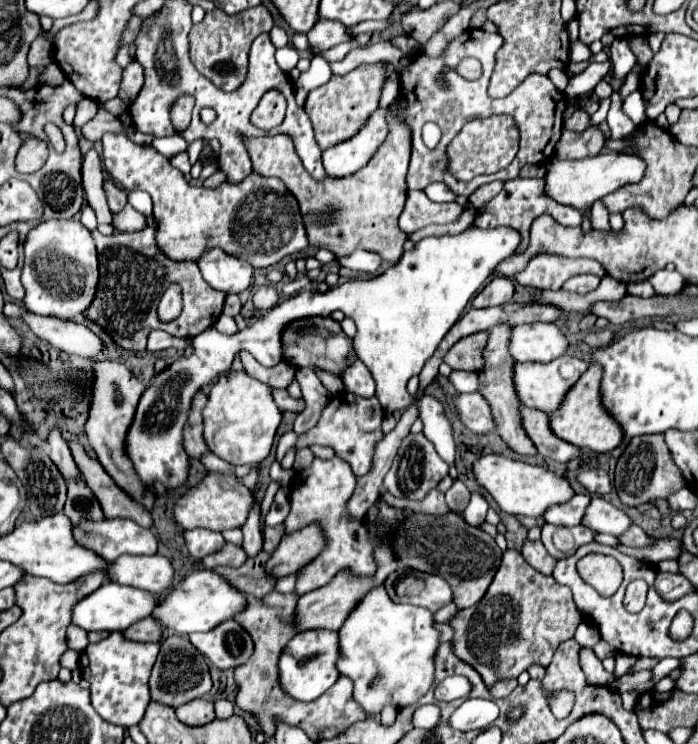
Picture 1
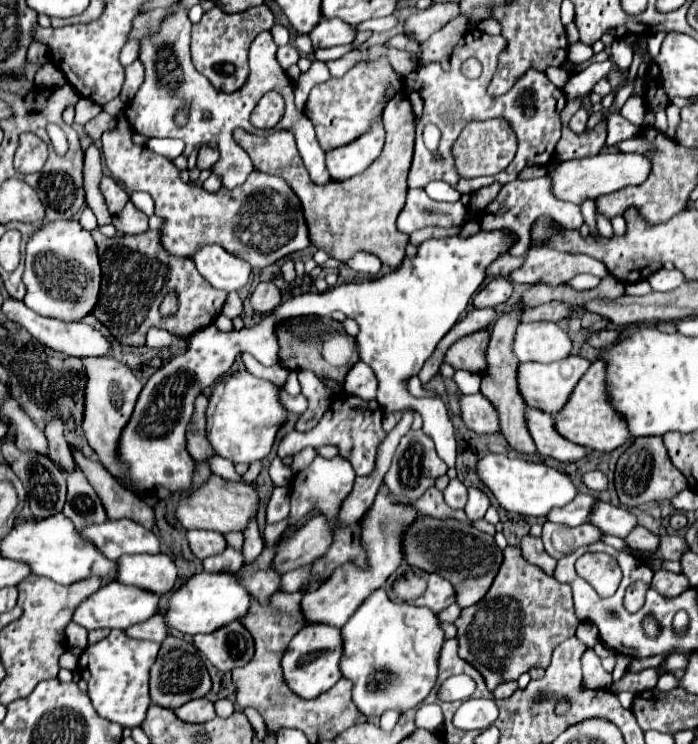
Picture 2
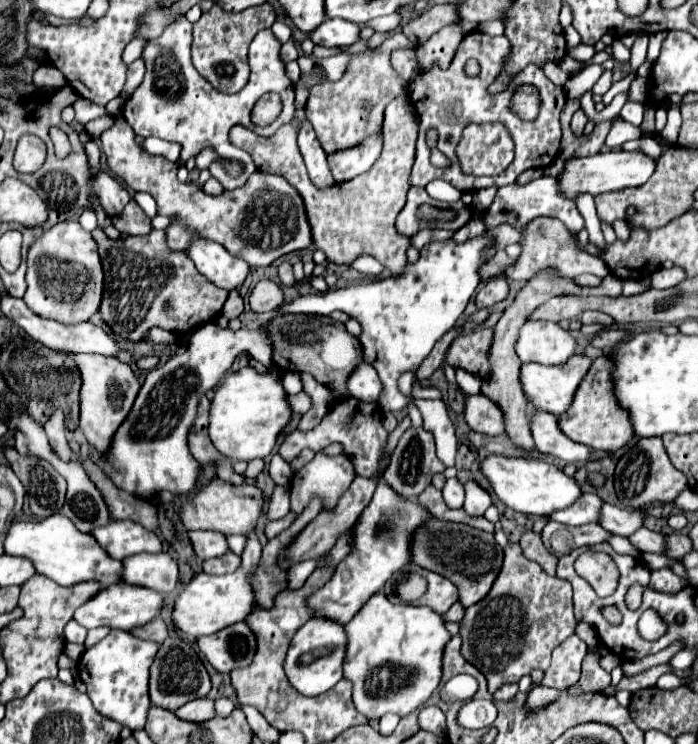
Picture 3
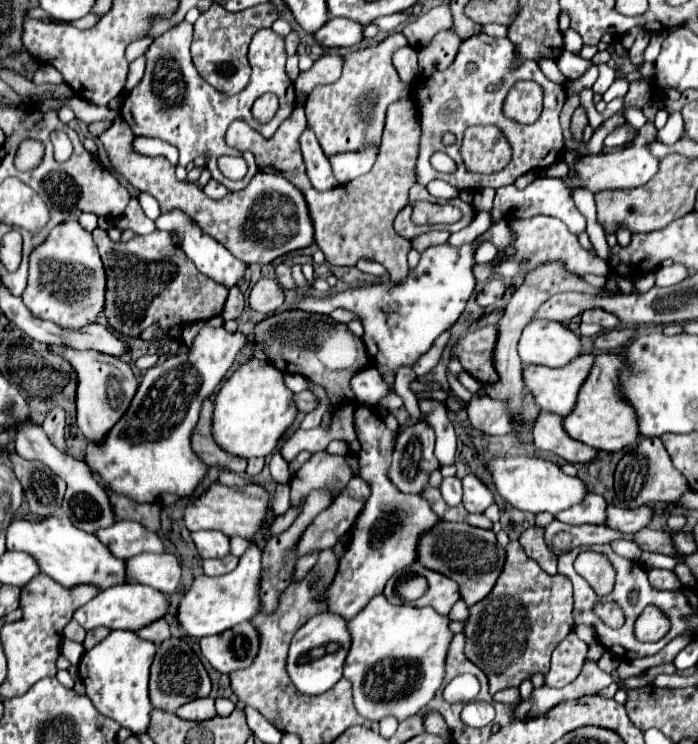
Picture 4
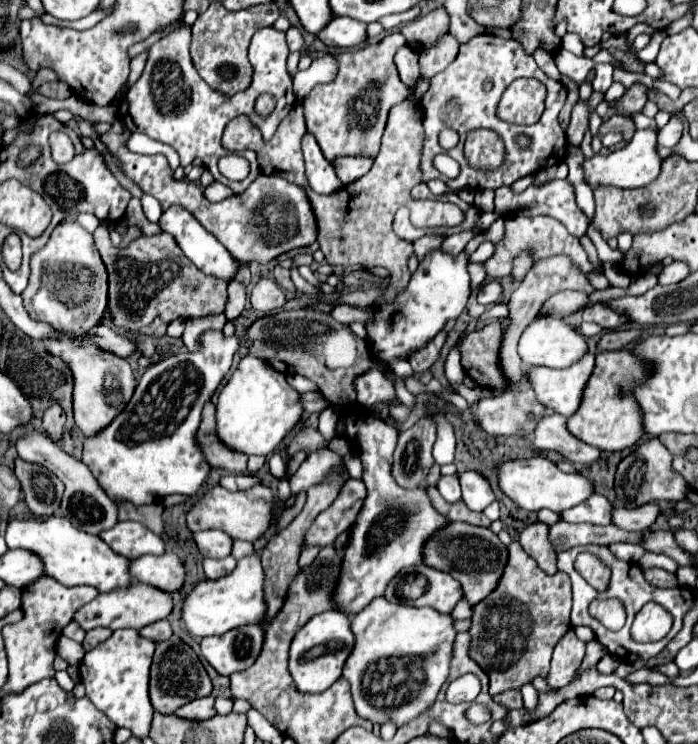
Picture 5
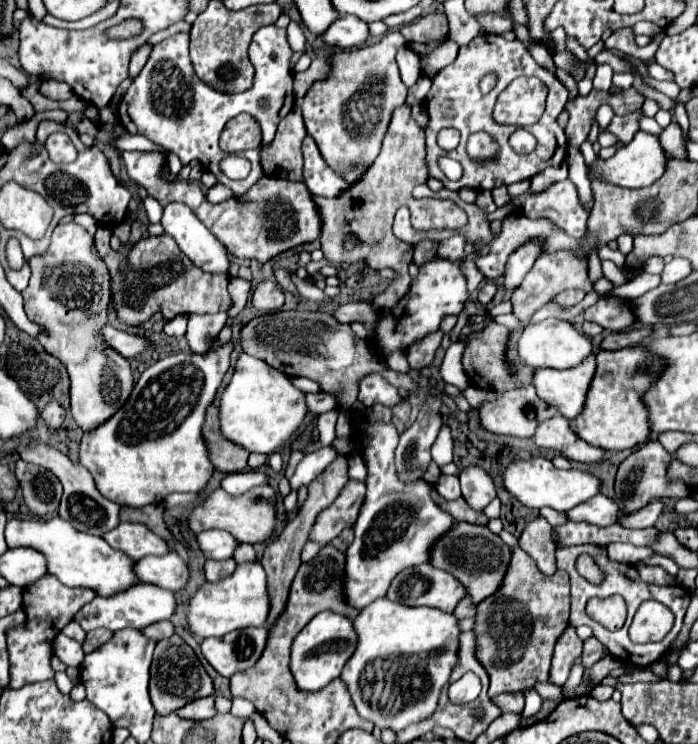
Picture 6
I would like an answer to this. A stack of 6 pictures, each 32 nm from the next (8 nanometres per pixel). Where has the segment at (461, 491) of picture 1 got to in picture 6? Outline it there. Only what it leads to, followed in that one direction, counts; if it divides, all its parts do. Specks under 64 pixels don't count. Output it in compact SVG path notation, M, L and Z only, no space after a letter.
M442 474L440 480L438 480L438 484L436 484L436 490L446 500L458 500L460 498L460 482L458 482L458 476L444 476Z

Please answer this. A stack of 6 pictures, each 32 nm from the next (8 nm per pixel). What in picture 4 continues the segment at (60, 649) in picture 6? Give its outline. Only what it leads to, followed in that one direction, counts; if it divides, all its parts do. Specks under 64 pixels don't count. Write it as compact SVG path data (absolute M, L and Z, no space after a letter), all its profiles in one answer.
M62 639L62 656L66 656L72 664L78 664L80 658L84 654L84 646L82 644L76 644L76 642L70 642L70 640Z

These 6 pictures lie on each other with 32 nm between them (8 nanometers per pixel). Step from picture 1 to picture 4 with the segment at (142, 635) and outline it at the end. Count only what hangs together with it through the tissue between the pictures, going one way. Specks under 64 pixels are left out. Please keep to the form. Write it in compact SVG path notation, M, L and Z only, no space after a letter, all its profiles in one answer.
M164 618L160 620L154 620L152 624L136 630L136 634L142 638L142 640L150 640L154 644L162 644L166 638L170 638L170 630L168 630L168 624Z

